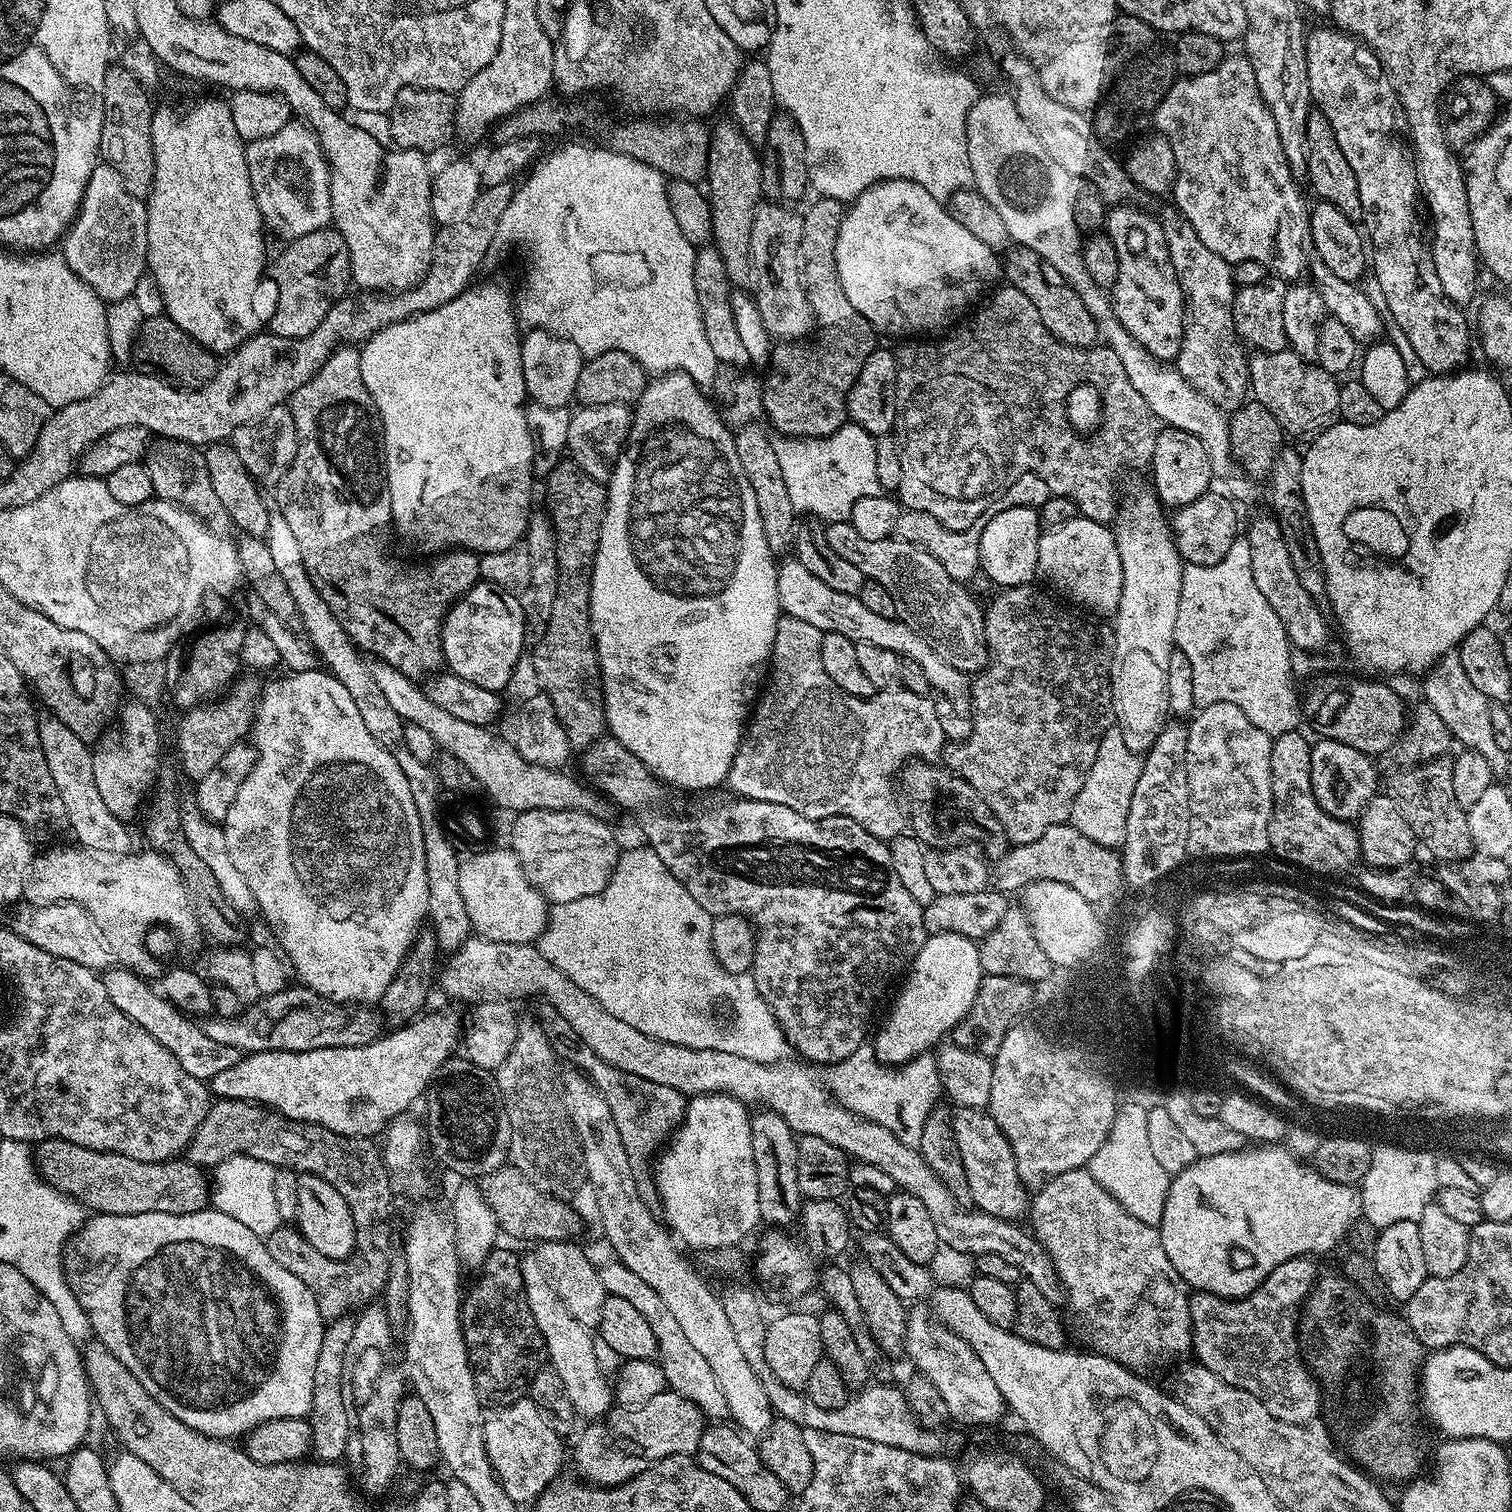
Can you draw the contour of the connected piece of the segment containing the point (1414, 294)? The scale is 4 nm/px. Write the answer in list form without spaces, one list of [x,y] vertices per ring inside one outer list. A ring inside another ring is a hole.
[[[1327,26],[1327,27],[1328,28],[1316,28],[1313,30],[1313,32],[1311,29],[1311,31],[1309,31],[1307,35],[1305,35],[1304,37],[1304,46],[1306,48],[1306,78],[1310,82],[1310,94],[1312,95],[1313,105],[1315,105],[1315,107],[1322,114],[1326,114],[1326,122],[1330,122],[1330,126],[1334,130],[1334,138],[1338,138],[1338,147],[1342,150],[1342,154],[1346,158],[1346,162],[1350,162],[1350,170],[1354,170],[1354,178],[1358,182],[1358,202],[1360,203],[1359,219],[1361,221],[1364,220],[1364,224],[1362,223],[1362,228],[1363,231],[1366,233],[1367,243],[1370,245],[1370,272],[1373,272],[1373,274],[1376,275],[1376,284],[1378,287],[1380,287],[1381,294],[1384,295],[1385,305],[1383,304],[1383,307],[1386,309],[1386,312],[1387,312],[1386,307],[1388,307],[1388,312],[1390,315],[1392,315],[1392,317],[1390,317],[1391,323],[1398,325],[1398,327],[1400,327],[1400,329],[1402,330],[1402,334],[1406,334],[1406,338],[1410,338],[1410,346],[1414,346],[1414,350],[1416,351],[1416,353],[1418,353],[1418,358],[1422,362],[1422,366],[1426,366],[1426,370],[1429,372],[1429,374],[1451,374],[1457,371],[1457,369],[1459,369],[1461,366],[1467,365],[1464,363],[1466,363],[1468,360],[1468,328],[1470,332],[1470,324],[1469,321],[1468,324],[1466,321],[1464,321],[1464,316],[1462,313],[1460,313],[1463,311],[1461,311],[1461,309],[1457,307],[1457,305],[1452,304],[1449,300],[1447,300],[1446,297],[1444,297],[1444,291],[1442,290],[1442,286],[1438,282],[1438,276],[1436,274],[1436,271],[1434,270],[1434,264],[1432,262],[1432,253],[1430,251],[1430,244],[1429,241],[1426,239],[1426,228],[1425,225],[1424,228],[1422,225],[1420,225],[1420,212],[1422,216],[1422,208],[1421,205],[1418,203],[1418,181],[1416,179],[1416,166],[1413,157],[1410,155],[1409,145],[1405,143],[1405,141],[1403,144],[1403,142],[1400,141],[1399,134],[1396,133],[1396,116],[1398,120],[1398,101],[1396,98],[1396,90],[1395,88],[1393,88],[1392,81],[1388,73],[1385,72],[1383,64],[1380,63],[1380,59],[1376,57],[1376,53],[1373,52],[1372,49],[1369,48],[1367,44],[1361,42],[1359,39],[1357,39],[1357,37],[1351,34],[1345,34],[1343,31],[1337,30],[1335,27],[1332,26]]]

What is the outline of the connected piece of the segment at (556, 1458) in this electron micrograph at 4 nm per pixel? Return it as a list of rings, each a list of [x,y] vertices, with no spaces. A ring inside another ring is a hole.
[[[531,1398],[513,1399],[497,1407],[496,1413],[484,1422],[484,1445],[502,1490],[510,1494],[517,1506],[527,1505],[544,1493],[545,1488],[561,1475],[560,1467],[566,1460],[566,1448],[552,1424],[543,1416],[541,1405]]]

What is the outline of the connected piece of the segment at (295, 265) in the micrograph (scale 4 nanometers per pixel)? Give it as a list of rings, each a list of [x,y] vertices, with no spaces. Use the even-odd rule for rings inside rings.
[[[329,226],[319,228],[310,234],[302,234],[302,238],[289,240],[283,245],[284,253],[276,260],[276,265],[271,265],[270,276],[276,279],[276,309],[272,312],[272,317],[267,317],[266,328],[273,336],[290,338],[297,340],[314,330],[326,318],[326,314],[340,300],[343,300],[350,288],[352,271],[350,270],[350,258],[348,257],[348,247],[342,238],[342,234],[336,231],[335,227]]]

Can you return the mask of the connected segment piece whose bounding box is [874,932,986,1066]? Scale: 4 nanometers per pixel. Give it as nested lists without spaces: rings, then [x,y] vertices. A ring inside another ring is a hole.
[[[933,932],[913,958],[907,969],[907,976],[908,981],[905,982],[904,989],[897,994],[896,1001],[893,1002],[892,1009],[889,1010],[888,1017],[885,1018],[884,1025],[876,1036],[876,1044],[874,1043],[876,1058],[885,1066],[899,1066],[908,1063],[916,1056],[925,1055],[929,1049],[939,1045],[951,1033],[961,1018],[968,1015],[976,995],[986,980],[986,973],[980,961],[979,943],[962,934]]]

